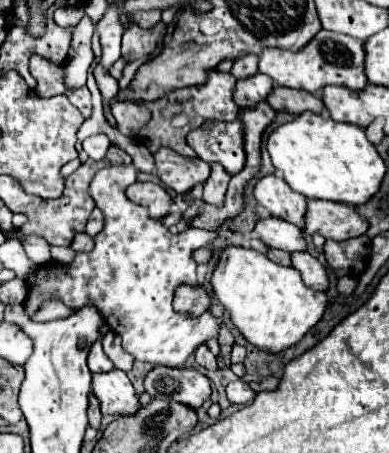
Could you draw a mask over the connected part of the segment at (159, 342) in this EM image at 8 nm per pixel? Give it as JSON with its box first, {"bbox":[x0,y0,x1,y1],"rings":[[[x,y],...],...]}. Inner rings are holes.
{"bbox":[26,166,220,366],"rings":[[[108,166],[102,168],[94,174],[90,182],[90,196],[94,204],[102,210],[104,214],[104,230],[94,238],[96,246],[92,252],[80,252],[76,254],[74,262],[70,266],[62,264],[52,264],[48,268],[38,268],[34,276],[28,280],[28,306],[26,310],[32,314],[42,300],[50,296],[58,296],[68,308],[82,308],[84,304],[94,304],[98,306],[100,314],[104,316],[106,324],[110,326],[112,332],[122,336],[124,348],[136,358],[152,364],[164,364],[164,366],[182,366],[194,350],[208,342],[210,338],[218,336],[220,322],[218,318],[212,316],[212,312],[202,314],[200,318],[190,318],[188,314],[176,314],[172,308],[172,298],[174,290],[180,284],[192,284],[196,286],[196,262],[192,258],[192,252],[200,246],[208,246],[218,238],[218,232],[212,230],[198,230],[198,228],[188,228],[178,234],[170,234],[166,226],[154,218],[148,216],[148,210],[132,204],[126,198],[126,188],[136,182],[138,170],[130,166]]]}

